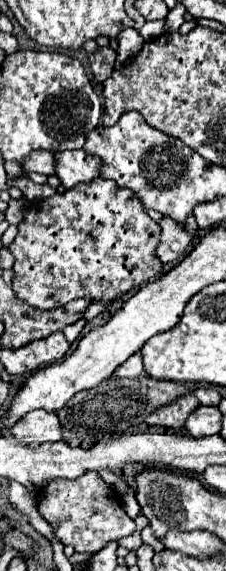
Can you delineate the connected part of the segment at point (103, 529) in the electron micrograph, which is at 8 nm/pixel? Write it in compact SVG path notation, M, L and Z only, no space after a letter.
M86 472L82 478L70 482L50 482L50 486L38 494L38 510L54 528L58 540L74 546L76 552L96 554L108 542L130 536L136 530L136 524L124 512L118 494L94 472Z

